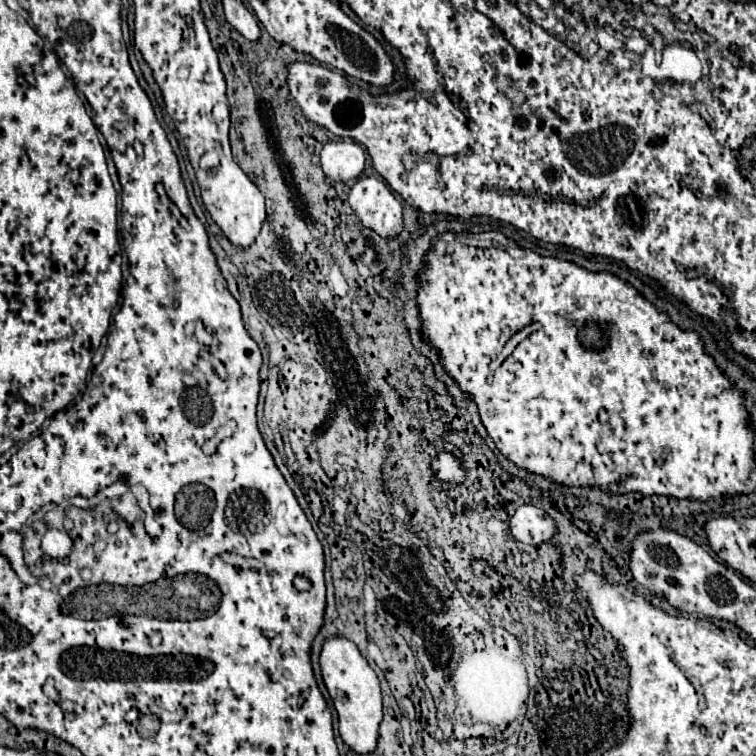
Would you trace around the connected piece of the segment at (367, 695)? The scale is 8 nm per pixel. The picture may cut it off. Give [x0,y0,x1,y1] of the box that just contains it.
[320,637,384,755]

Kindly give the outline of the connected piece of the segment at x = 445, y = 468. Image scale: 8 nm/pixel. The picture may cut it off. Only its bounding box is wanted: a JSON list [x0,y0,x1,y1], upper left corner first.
[432,453,464,483]

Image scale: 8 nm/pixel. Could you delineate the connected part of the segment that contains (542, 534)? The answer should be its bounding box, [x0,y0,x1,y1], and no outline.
[510,505,558,545]

